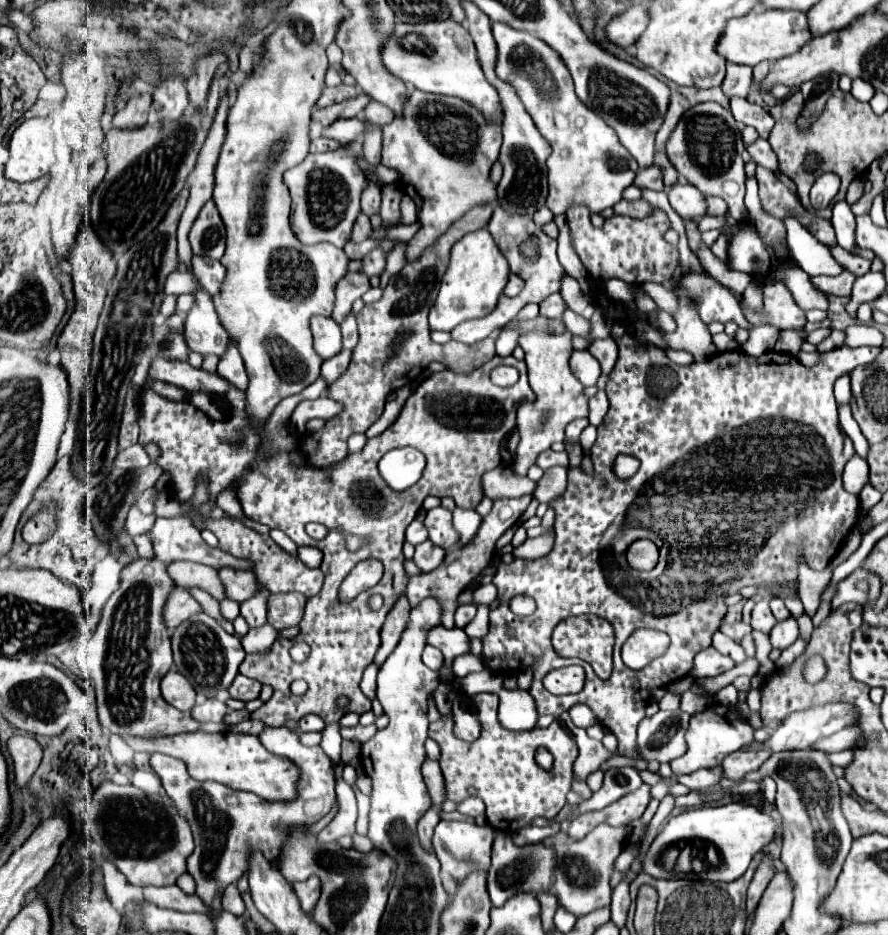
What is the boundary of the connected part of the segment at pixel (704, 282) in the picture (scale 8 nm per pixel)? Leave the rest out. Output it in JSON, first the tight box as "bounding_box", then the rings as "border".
{"bounding_box":[680,273,752,329],"border":[[[682,273],[682,283],[680,283],[686,291],[688,297],[700,303],[700,317],[704,323],[712,323],[712,321],[736,321],[738,327],[742,329],[750,329],[752,325],[744,319],[738,301],[734,299],[734,295],[722,287],[720,283],[716,283],[710,275],[700,275],[700,273],[690,273],[684,275]]]}

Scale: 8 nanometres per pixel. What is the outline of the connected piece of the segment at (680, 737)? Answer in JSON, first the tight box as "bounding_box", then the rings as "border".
{"bounding_box":[638,711,690,763],"border":[[[658,711],[652,717],[644,717],[638,725],[638,751],[644,761],[658,759],[660,763],[670,763],[684,755],[688,719],[690,715],[684,711]]]}

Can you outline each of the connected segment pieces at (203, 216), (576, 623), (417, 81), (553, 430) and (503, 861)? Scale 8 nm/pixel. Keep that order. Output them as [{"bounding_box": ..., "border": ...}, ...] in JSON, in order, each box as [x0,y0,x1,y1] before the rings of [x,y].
[{"bounding_box":[190,201,226,259],"border":[[[206,201],[200,209],[192,229],[190,229],[190,245],[194,255],[206,255],[210,259],[220,259],[224,255],[226,229],[220,219],[220,213],[214,201]]]},{"bounding_box":[552,615,614,679],"border":[[[576,615],[560,621],[552,635],[554,649],[560,657],[578,657],[592,665],[600,679],[608,679],[612,673],[612,649],[614,649],[614,629],[608,621],[596,615]]]},{"bounding_box":[384,19,504,125],"border":[[[454,19],[446,21],[426,21],[426,23],[398,23],[396,33],[384,45],[384,65],[386,69],[400,77],[404,83],[440,95],[452,95],[468,101],[472,107],[484,113],[490,125],[502,125],[504,107],[500,105],[500,95],[494,85],[482,73],[474,41],[464,25]]]},{"bounding_box":[514,333,588,475],"border":[[[528,333],[518,339],[518,345],[524,349],[530,387],[536,393],[534,403],[524,403],[518,407],[518,431],[520,445],[514,459],[514,471],[526,475],[528,467],[536,463],[536,457],[550,449],[552,443],[564,441],[564,429],[570,421],[578,417],[588,417],[588,397],[582,393],[582,383],[572,375],[568,359],[572,353],[572,335],[548,335],[548,333]]]},{"bounding_box":[488,825,626,917],"border":[[[598,825],[584,839],[570,839],[566,833],[556,833],[538,843],[518,847],[508,835],[498,835],[492,845],[492,867],[488,873],[488,893],[494,907],[502,907],[516,893],[548,891],[558,897],[558,903],[576,917],[588,915],[610,905],[610,877],[614,861],[622,851],[626,827]]]}]

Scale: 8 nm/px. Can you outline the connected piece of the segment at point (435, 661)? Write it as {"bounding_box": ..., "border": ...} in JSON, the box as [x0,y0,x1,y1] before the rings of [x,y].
{"bounding_box":[422,645,444,671],"border":[[[426,645],[424,653],[422,653],[422,661],[424,661],[424,665],[426,665],[426,667],[430,667],[430,669],[438,671],[438,669],[442,667],[442,663],[444,663],[444,657],[442,657],[442,653],[440,653],[436,647]]]}

